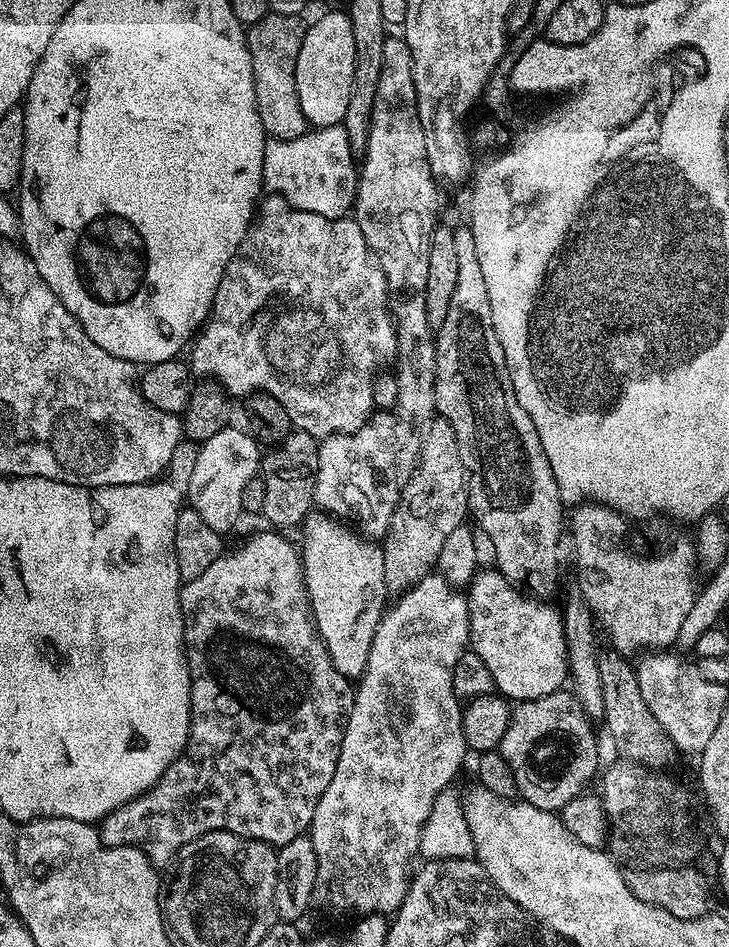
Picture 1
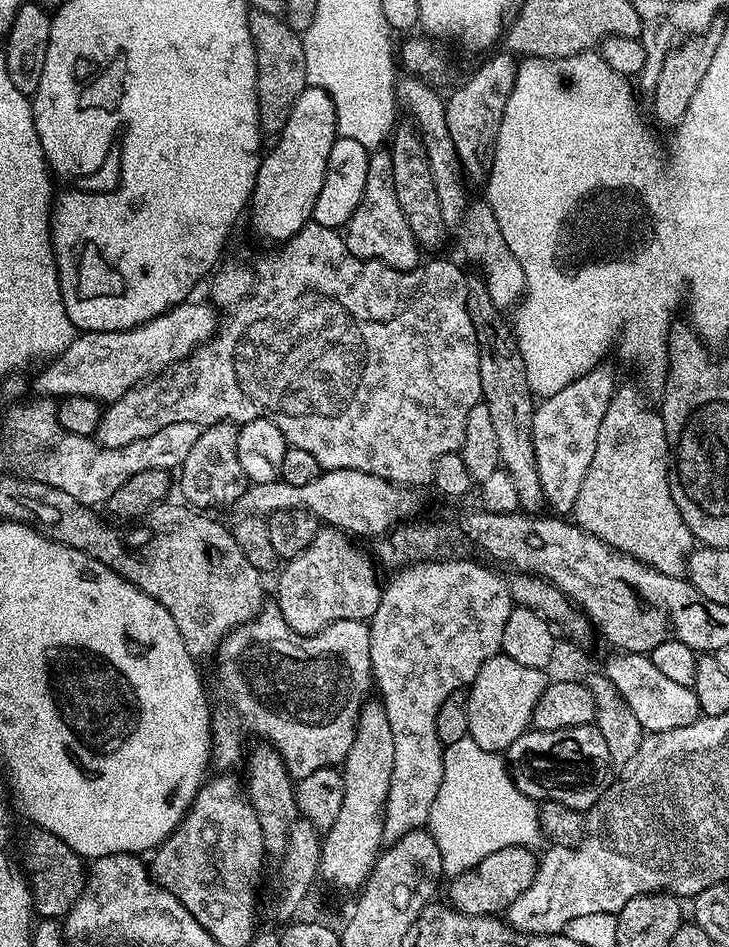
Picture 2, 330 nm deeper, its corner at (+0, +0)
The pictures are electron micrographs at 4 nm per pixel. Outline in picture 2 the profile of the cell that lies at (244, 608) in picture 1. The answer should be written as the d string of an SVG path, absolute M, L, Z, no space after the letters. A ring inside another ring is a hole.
M268 606L265 607L259 614L256 615L250 622L246 622L242 626L238 626L235 630L232 631L226 637L224 641L220 643L220 648L217 650L216 655L214 657L214 663L216 663L216 696L214 692L214 707L212 708L212 759L211 763L213 765L216 764L217 769L220 770L232 770L232 767L235 766L236 763L241 763L242 760L242 752L240 756L240 743L243 742L244 736L240 731L245 728L248 732L253 732L254 735L260 736L256 738L263 738L267 743L271 744L273 748L278 750L278 754L284 760L284 765L286 766L286 770L292 777L296 780L301 780L302 778L306 778L306 774L314 774L314 770L318 770L319 768L335 768L337 766L343 765L344 759L346 758L346 754L350 754L350 746L354 746L354 734L356 733L356 723L358 722L358 718L360 717L360 712L364 709L366 701L369 699L370 693L368 691L373 691L374 681L372 678L372 663L370 662L370 630L368 629L368 624L362 620L339 620L338 622L334 622L333 624L327 624L325 628L320 632L314 633L312 636L303 636L302 634L298 634L296 631L291 628L286 622L286 618L282 618L282 614L280 613L279 607L276 606Z

